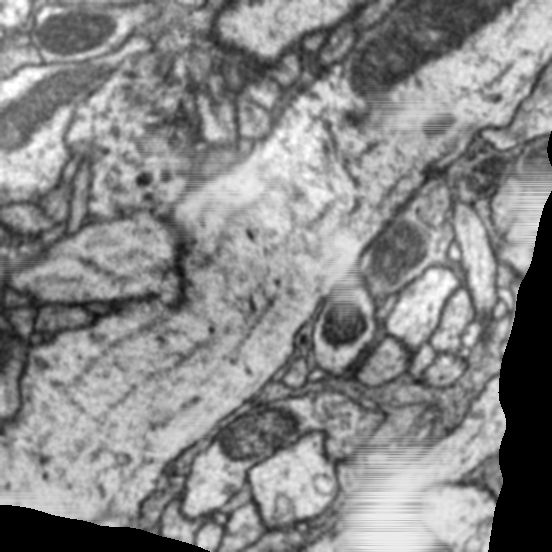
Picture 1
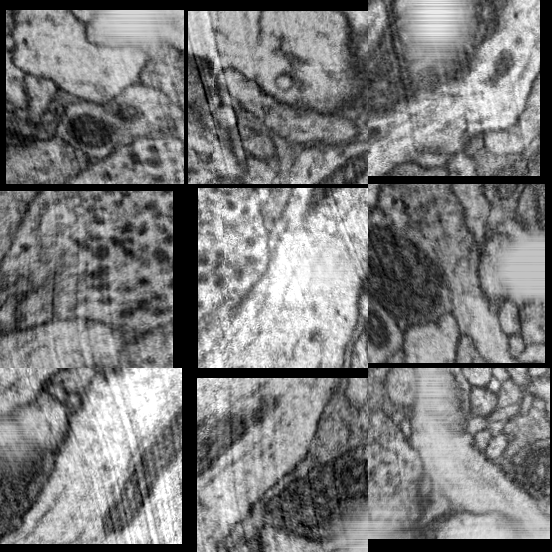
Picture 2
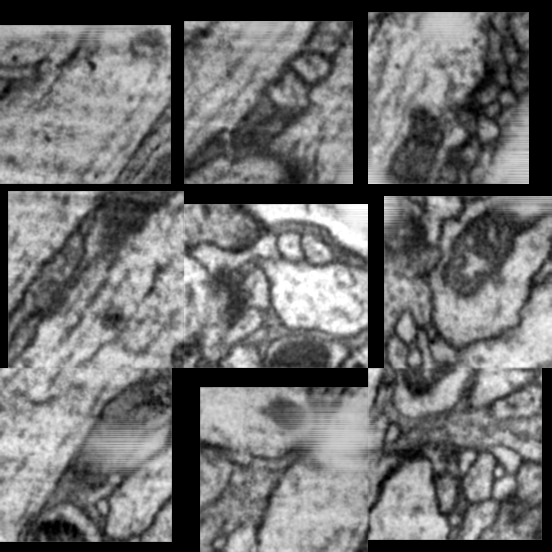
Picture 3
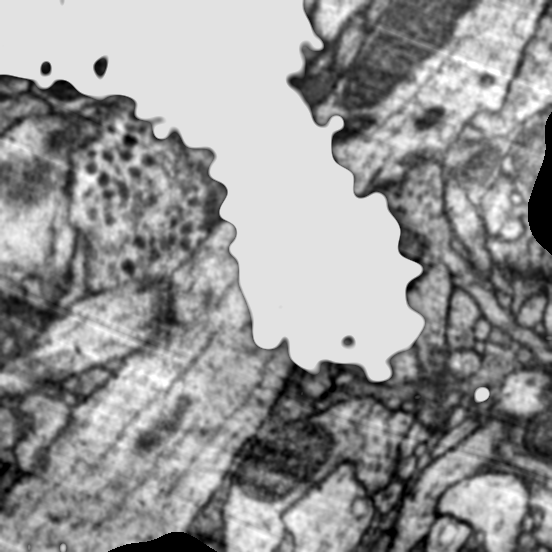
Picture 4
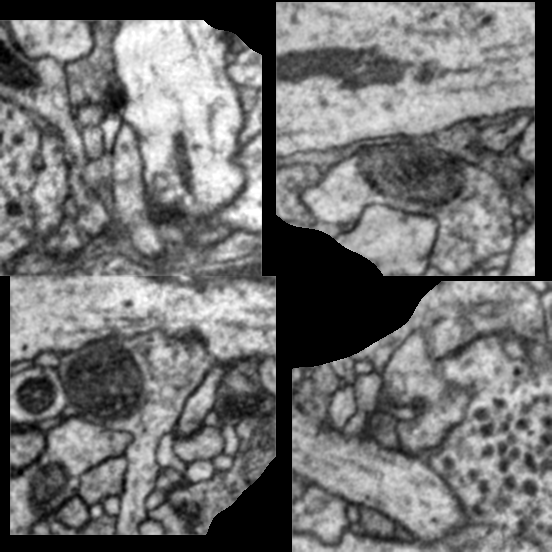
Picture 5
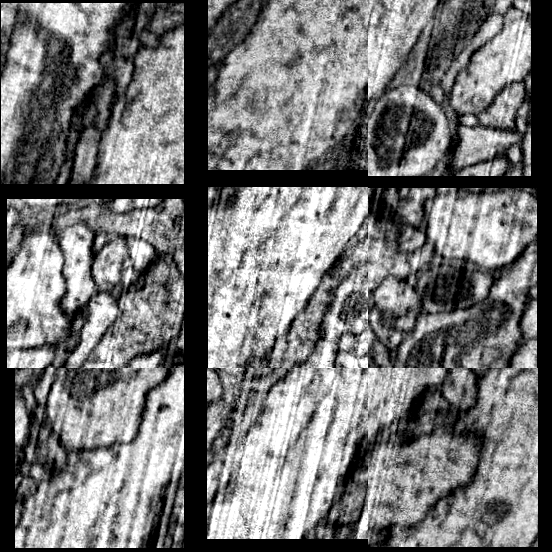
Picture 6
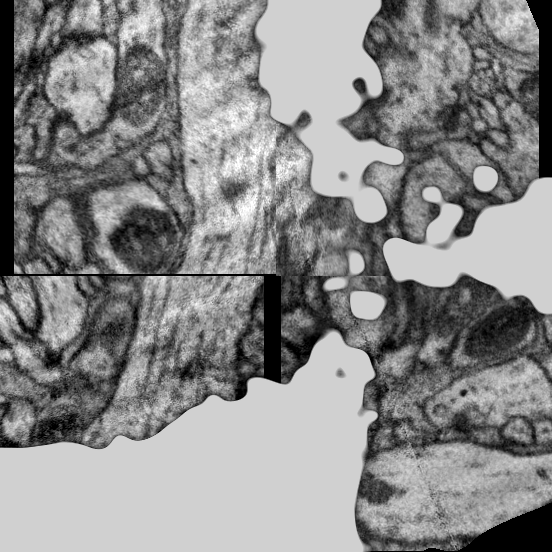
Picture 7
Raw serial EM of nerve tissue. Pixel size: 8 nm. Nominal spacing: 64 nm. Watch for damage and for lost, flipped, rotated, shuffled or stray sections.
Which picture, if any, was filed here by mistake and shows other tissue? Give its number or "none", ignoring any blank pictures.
none

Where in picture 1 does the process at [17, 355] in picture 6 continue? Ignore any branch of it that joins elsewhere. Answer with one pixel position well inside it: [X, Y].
[246, 525]

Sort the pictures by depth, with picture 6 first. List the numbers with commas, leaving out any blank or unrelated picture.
6, 3, 7, 1, 4, 5, 2

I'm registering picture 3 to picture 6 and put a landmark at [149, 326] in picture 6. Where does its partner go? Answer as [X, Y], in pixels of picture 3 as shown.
[522, 535]

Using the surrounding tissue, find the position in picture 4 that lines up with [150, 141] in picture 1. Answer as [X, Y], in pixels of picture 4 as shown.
[155, 198]

